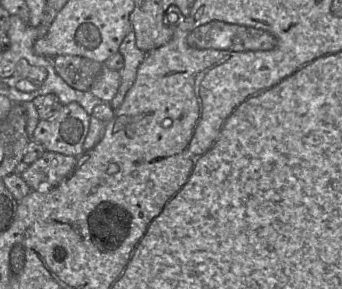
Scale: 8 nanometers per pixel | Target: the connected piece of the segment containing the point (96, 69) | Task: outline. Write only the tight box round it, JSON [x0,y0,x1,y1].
[52,55,103,90]

